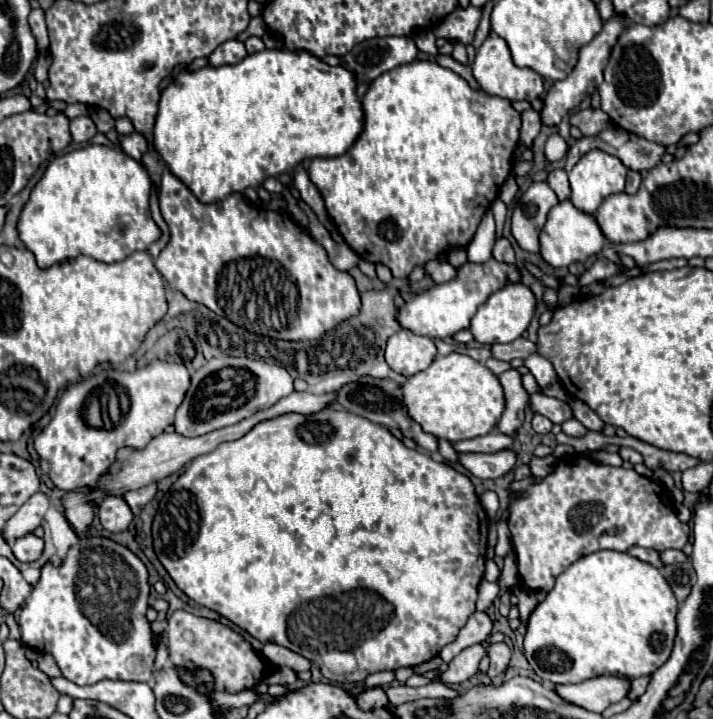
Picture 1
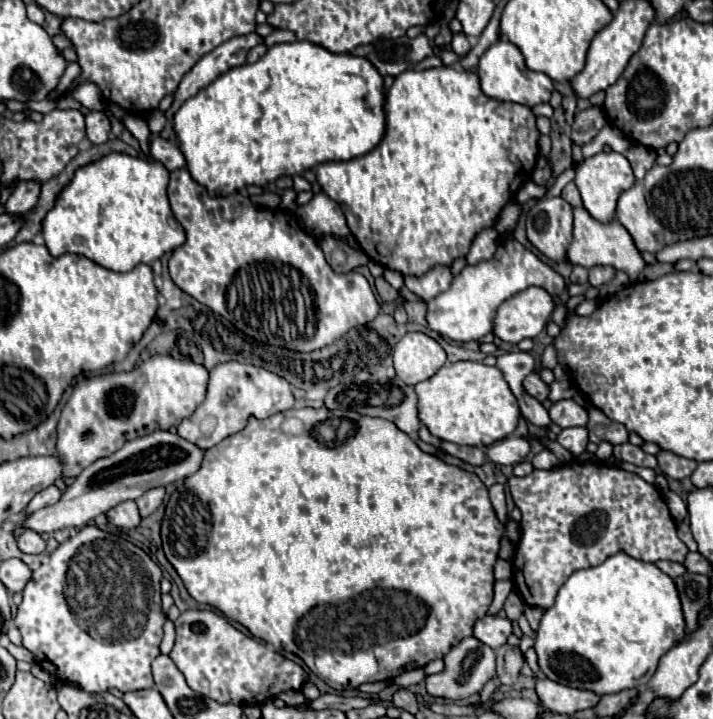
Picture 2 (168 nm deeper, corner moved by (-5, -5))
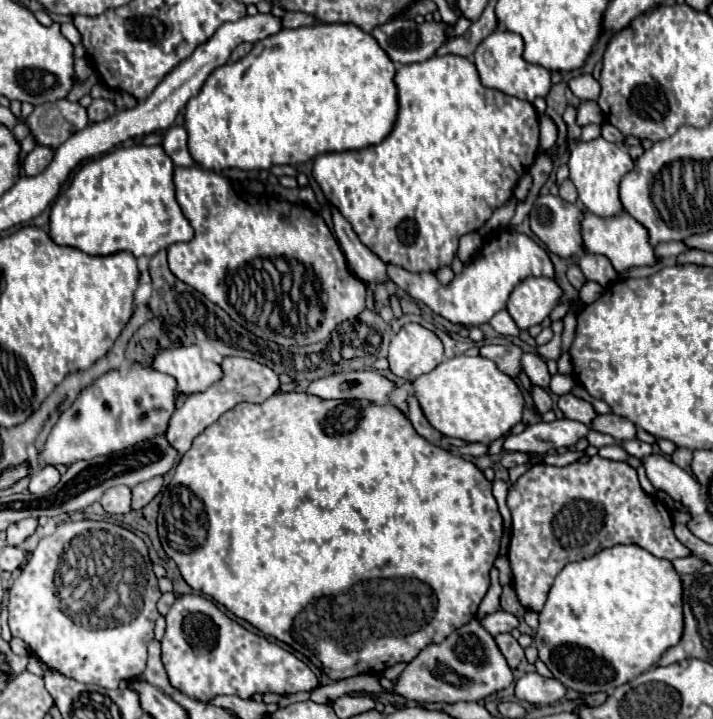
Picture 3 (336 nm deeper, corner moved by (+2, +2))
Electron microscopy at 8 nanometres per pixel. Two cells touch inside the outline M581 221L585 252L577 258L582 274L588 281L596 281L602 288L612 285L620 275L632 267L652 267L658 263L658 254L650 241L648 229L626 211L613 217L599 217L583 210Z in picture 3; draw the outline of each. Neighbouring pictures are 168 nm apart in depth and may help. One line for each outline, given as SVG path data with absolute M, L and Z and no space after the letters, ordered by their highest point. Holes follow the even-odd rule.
M585 209L583 212L581 226L585 252L608 257L620 275L632 267L652 267L658 263L656 259L658 254L650 241L648 229L629 213L621 211L619 215L613 217L599 217Z
M583 252L577 258L576 264L588 281L596 281L602 288L612 285L620 277L610 259L604 255Z

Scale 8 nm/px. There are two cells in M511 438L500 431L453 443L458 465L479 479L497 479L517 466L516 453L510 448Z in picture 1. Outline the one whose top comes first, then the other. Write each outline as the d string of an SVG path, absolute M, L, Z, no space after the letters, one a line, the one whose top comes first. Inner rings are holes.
M492 430L480 437L457 441L453 446L457 453L498 453L509 449L510 443L511 438L508 435Z
M512 448L498 453L457 453L458 465L464 465L466 473L479 479L497 479L517 466L516 453Z

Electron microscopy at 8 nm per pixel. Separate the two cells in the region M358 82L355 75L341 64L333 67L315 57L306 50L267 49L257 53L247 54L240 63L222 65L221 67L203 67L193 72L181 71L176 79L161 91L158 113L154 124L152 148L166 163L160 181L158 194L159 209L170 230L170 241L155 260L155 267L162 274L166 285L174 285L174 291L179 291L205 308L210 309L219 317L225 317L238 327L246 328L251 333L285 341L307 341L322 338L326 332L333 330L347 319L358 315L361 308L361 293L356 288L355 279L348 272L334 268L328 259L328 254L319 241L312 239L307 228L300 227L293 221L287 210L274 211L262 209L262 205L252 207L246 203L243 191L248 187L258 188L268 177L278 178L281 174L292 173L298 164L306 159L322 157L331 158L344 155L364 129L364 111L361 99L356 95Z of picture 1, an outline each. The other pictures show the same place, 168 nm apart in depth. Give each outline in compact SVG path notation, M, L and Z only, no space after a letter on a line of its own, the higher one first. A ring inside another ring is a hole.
M267 49L247 54L240 63L222 65L221 67L203 67L193 72L181 71L176 79L161 91L158 113L154 124L152 148L166 163L166 167L189 187L201 203L214 203L234 192L243 192L248 187L258 188L268 177L278 178L281 174L292 173L298 164L306 159L322 157L331 158L344 155L364 129L364 111L361 99L356 95L358 82L355 75L341 64L333 67L315 57L306 50Z
M164 168L158 194L159 209L170 230L170 241L155 260L166 285L179 291L219 317L225 317L251 333L285 341L322 338L347 319L358 315L361 293L348 272L334 268L319 241L312 239L307 228L293 221L287 210L262 209L246 203L243 192L234 192L214 203L201 203L181 179Z

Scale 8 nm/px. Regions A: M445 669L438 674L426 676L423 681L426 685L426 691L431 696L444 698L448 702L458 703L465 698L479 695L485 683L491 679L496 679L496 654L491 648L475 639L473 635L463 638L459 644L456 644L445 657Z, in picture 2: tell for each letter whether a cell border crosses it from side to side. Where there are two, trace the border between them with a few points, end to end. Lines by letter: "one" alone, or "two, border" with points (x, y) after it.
A: one

